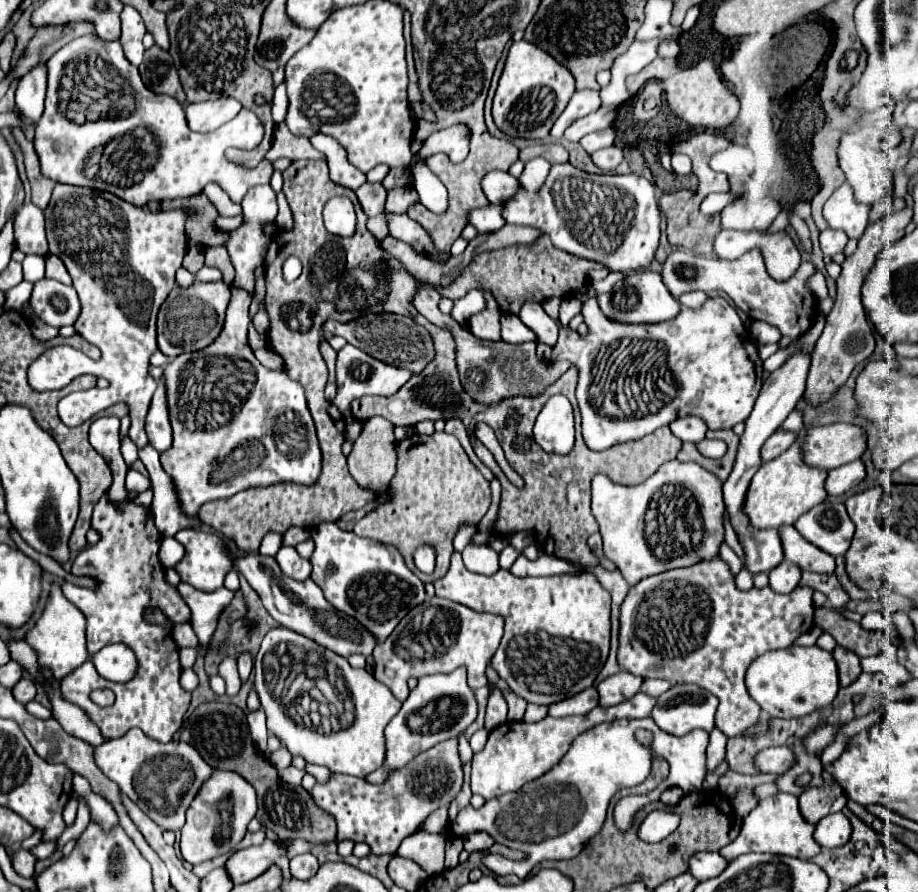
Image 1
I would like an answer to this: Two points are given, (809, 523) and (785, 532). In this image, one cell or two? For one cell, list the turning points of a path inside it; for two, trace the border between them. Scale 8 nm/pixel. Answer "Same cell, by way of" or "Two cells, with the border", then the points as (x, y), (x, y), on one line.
Two cells, with the border (793, 525), (801, 534), (801, 537), (804, 537), (821, 551), (829, 553), (831, 557), (836, 558)

